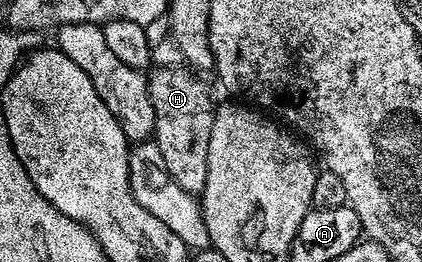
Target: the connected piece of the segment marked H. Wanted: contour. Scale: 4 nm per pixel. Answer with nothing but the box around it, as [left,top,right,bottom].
[147,68,215,196]

